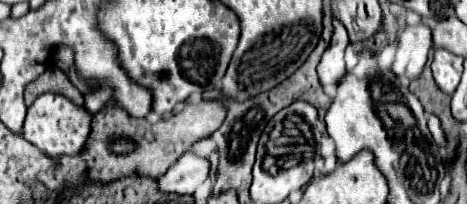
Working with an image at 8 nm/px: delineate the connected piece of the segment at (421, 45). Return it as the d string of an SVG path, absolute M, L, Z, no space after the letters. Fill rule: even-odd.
M423 23L417 27L405 27L393 61L393 73L405 79L419 77L419 73L427 63L429 49L431 49L431 27L425 27Z

